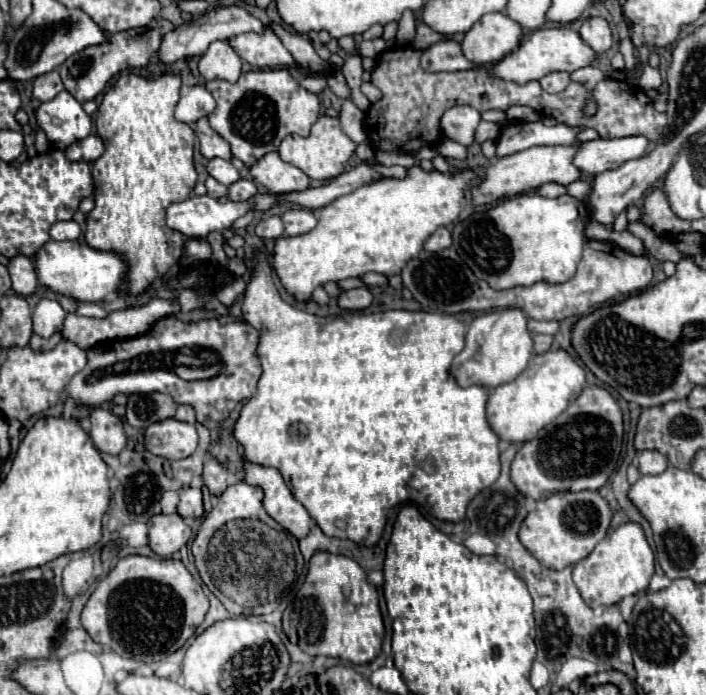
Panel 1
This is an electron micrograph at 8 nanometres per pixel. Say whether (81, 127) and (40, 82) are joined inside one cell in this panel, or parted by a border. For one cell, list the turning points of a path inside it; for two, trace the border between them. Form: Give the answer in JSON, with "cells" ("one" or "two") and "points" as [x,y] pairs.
{"cells":"two","points":[[40,102],[51,101],[51,99],[54,99],[57,95],[59,95],[59,93],[61,93],[61,91],[64,90]]}

